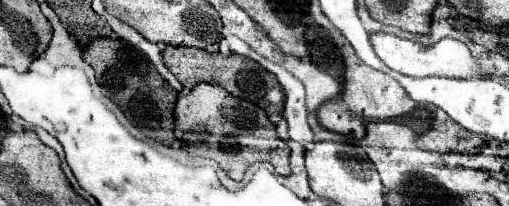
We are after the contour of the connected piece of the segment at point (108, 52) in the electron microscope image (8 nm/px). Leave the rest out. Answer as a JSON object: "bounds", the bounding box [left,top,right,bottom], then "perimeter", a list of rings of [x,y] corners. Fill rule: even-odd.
{"bounds":[84,39,178,129],"perimeter":[[[94,39],[86,51],[84,61],[96,71],[96,79],[104,89],[104,95],[114,101],[126,119],[138,129],[174,129],[174,105],[178,93],[158,75],[144,53],[134,49],[122,39]]]}

